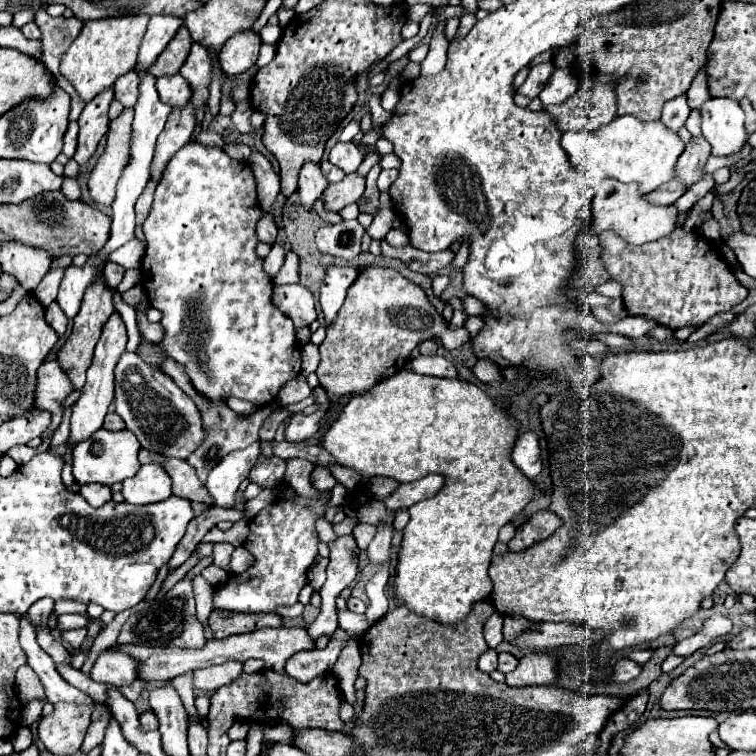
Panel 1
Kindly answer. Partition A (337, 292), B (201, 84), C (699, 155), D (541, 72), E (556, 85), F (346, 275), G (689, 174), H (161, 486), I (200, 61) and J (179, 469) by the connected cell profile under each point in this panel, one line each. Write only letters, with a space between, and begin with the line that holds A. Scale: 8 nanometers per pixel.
A F
B I
C G
D
E
H
J

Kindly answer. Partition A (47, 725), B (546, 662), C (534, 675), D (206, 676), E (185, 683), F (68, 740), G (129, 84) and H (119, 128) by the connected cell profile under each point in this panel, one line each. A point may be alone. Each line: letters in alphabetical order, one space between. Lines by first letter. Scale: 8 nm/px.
A F
B C
D
E
G
H

